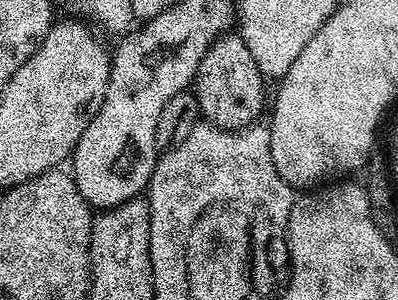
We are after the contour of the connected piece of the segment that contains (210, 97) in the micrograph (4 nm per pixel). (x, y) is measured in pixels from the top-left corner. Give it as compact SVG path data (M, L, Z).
M223 35L210 46L202 62L198 64L198 74L192 82L192 92L198 100L199 114L209 124L218 129L245 129L257 122L266 101L266 89L262 72L252 59L252 51L244 43L241 35Z

